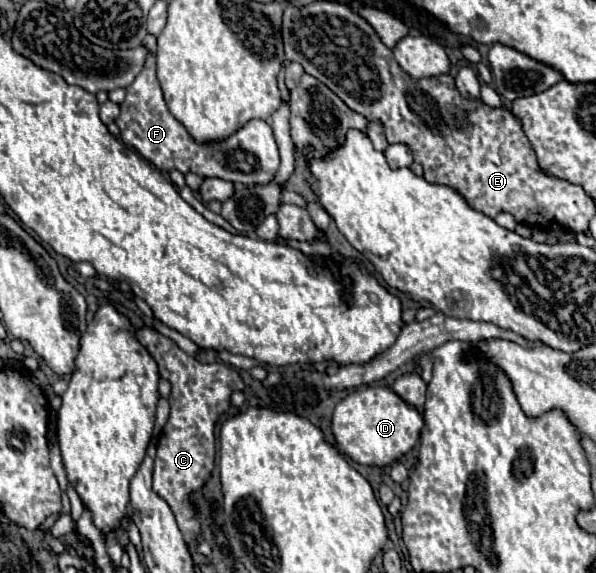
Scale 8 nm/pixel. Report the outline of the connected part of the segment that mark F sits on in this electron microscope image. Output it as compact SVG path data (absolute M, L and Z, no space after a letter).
M152 54L148 56L144 70L136 76L132 86L126 88L126 98L120 104L120 116L116 118L116 126L120 128L122 142L134 148L160 172L170 172L176 168L182 174L194 172L202 178L214 176L214 178L240 182L240 184L268 184L280 166L278 146L276 146L272 128L264 120L250 120L232 138L220 142L222 154L212 154L212 148L214 148L212 142L196 144L192 136L186 132L186 128L170 114L164 102L162 88L156 78L156 58Z

